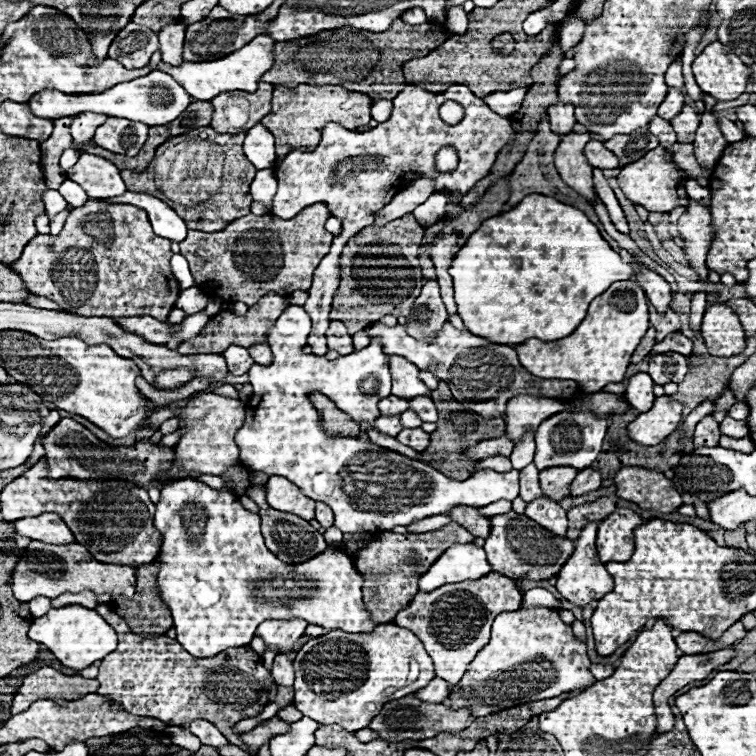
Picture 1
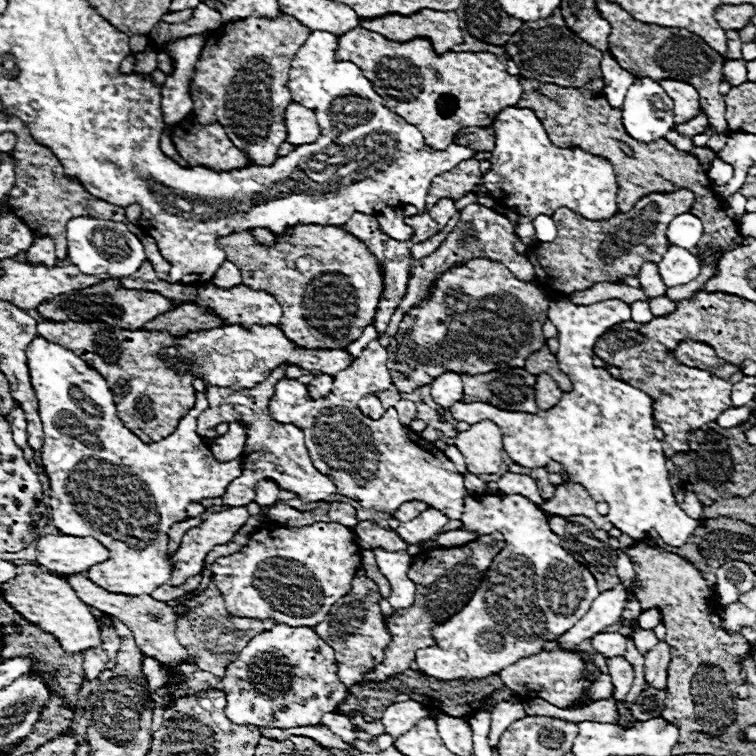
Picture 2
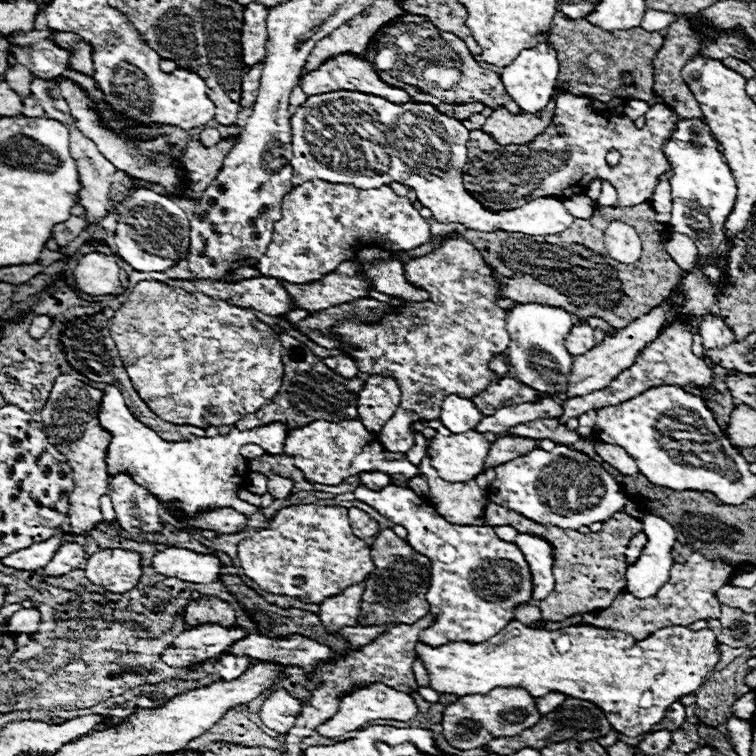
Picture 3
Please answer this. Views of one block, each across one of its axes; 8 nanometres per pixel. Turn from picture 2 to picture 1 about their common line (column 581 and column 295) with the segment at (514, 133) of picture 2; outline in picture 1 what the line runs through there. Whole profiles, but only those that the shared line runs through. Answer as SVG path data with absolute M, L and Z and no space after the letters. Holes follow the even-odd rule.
M454 84L440 94L426 92L416 86L406 86L392 100L390 118L386 122L380 122L376 128L368 132L354 132L330 122L322 130L322 142L314 152L292 150L282 158L282 162L278 162L278 166L274 162L274 176L278 180L278 192L274 196L272 208L274 216L288 220L306 206L324 202L328 204L330 214L334 218L340 218L342 222L342 230L338 236L334 236L330 252L314 270L314 282L308 290L310 296L304 304L304 310L310 314L312 321L308 336L312 354L324 356L328 352L325 333L330 323L330 292L336 292L340 284L340 254L346 242L368 224L374 224L374 214L390 204L390 200L404 186L418 178L432 178L436 184L436 192L440 194L458 192L458 196L466 196L482 178L490 174L496 156L504 146L512 142L514 134L516 132L512 130L510 118L494 114L484 102L478 104L478 96L474 96L468 86ZM446 100L462 100L462 122L452 126L440 120L438 108ZM442 146L454 146L460 156L458 168L452 174L444 176L434 170L434 154Z

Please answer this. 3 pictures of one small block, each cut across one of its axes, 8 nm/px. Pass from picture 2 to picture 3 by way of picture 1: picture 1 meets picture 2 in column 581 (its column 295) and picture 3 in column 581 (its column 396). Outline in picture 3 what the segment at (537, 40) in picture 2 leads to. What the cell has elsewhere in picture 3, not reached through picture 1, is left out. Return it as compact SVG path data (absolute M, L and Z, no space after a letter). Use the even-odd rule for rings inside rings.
M560 10L556 12L554 26L550 30L548 40L552 46L556 46L558 58L560 58L560 80L556 84L568 84L568 92L572 94L588 94L588 98L596 98L602 102L610 102L612 98L622 98L622 100L644 100L648 102L652 98L652 58L660 50L664 36L662 32L646 32L642 28L632 28L624 32L606 32L600 30L598 26L592 26L586 20L572 20L564 16ZM592 52L600 52L606 60L606 72L604 74L594 74L588 66L586 60ZM628 70L636 78L634 88L626 88L620 82L620 74Z

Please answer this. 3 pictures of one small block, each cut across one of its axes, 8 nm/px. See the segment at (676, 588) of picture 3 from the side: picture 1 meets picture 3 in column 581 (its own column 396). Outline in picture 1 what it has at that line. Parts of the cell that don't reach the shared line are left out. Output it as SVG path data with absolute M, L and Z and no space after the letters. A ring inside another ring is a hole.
M492 572L484 578L478 578L476 582L444 584L432 592L418 592L410 606L396 614L394 624L412 630L434 660L436 676L456 684L464 676L472 658L490 640L490 628L496 614L512 612L520 608L520 602L522 592L516 588L514 580Z

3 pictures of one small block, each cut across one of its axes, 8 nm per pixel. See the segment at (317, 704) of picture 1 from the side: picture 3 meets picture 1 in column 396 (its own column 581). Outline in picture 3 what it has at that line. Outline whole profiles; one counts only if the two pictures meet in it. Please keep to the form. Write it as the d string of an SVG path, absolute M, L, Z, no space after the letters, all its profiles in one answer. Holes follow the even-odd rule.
M514 620L508 622L508 626L500 630L500 634L480 644L448 642L444 646L428 646L424 642L416 642L416 658L420 658L428 668L430 688L440 694L456 694L456 696L488 694L498 686L524 688L534 698L540 698L548 692L562 692L572 698L584 698L596 702L604 710L604 714L608 714L608 720L612 722L612 728L618 734L642 736L650 732L650 728L664 718L664 712L674 700L680 700L680 696L694 692L704 682L706 674L714 668L720 656L716 636L708 628L692 632L686 626L668 626L656 630L656 634L650 634L646 640L636 640L630 634L624 634L620 630L592 628L592 626L570 626L564 628L562 632L572 638L572 650L566 654L558 654L554 648L554 640L560 636L558 630L550 632L550 630L528 628L522 622ZM512 630L518 630L518 636L510 636ZM646 688L650 688L654 694L654 706L640 708L638 700Z

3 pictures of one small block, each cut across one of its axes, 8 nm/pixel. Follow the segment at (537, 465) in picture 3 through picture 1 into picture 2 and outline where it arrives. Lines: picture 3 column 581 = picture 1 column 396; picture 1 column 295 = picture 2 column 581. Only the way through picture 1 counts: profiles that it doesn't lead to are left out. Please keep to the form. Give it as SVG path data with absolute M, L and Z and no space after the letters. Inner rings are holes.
M554 298L548 318L558 328L560 348L556 358L560 370L570 376L572 390L564 392L554 408L538 414L508 412L484 402L460 400L450 406L452 418L466 424L490 418L500 426L506 454L513 462L524 468L545 467L551 460L560 462L572 472L572 482L582 484L596 502L608 502L612 524L624 534L642 540L648 530L656 530L664 544L682 546L700 522L686 516L674 500L662 442L654 436L652 398L592 364L596 340L610 326L630 320L630 306L622 300L576 306L566 298Z

